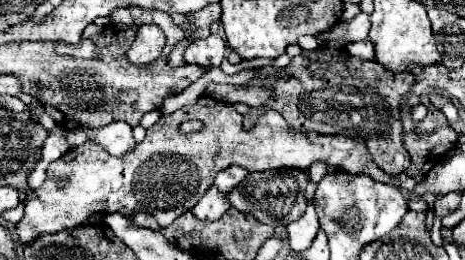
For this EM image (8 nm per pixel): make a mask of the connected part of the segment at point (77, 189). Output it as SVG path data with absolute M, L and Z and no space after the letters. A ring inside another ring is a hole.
M201 96L195 106L161 116L161 120L147 130L145 140L123 158L107 156L107 152L95 148L95 144L85 142L51 162L47 168L47 180L37 190L37 198L27 196L25 216L17 224L17 234L21 242L31 242L39 234L61 232L83 224L93 212L121 212L131 216L131 212L143 210L155 216L161 226L169 226L181 212L195 206L195 200L203 196L203 192L213 184L217 172L223 168L233 164L243 166L249 172L267 168L309 168L315 160L323 160L331 168L364 174L381 183L399 184L397 176L393 176L395 180L389 182L389 175L380 172L363 140L321 136L315 132L293 132L283 116L273 110L259 118L253 130L243 130L241 114L235 108L223 106L211 96ZM183 120L201 120L205 128L201 132L183 136L177 132ZM59 176L67 178L65 186L57 186Z

